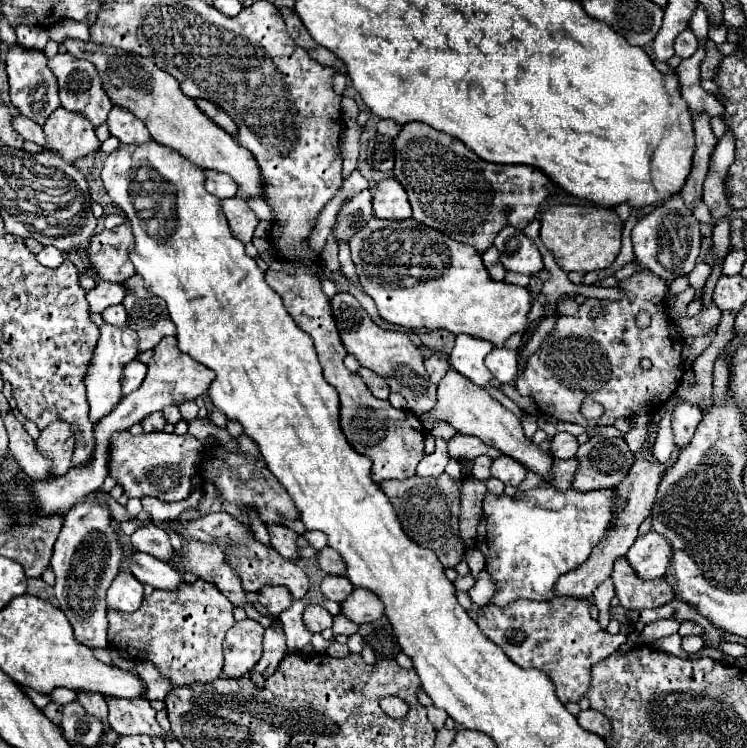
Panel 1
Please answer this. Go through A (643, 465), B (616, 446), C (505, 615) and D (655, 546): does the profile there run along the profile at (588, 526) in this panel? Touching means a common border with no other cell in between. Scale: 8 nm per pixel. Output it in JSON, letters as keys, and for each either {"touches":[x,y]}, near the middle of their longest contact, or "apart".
{"A":{"touches":[594,547]},"B":{"touches":[591,489]},"C":{"touches":[518,600]},"D":"apart"}

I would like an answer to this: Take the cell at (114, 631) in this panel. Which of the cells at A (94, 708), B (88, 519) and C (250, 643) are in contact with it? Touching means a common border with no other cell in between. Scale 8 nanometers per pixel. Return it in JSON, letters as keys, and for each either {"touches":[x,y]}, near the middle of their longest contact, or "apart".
{"A":"apart","B":{"touches":[107,627]},"C":{"touches":[222,648]}}

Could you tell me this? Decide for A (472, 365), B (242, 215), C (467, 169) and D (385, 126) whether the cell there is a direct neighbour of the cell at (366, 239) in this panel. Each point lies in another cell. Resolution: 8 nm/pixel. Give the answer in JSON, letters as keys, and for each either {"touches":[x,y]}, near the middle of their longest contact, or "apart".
{"A":{"touches":[476,337]},"B":"apart","C":{"touches":[446,234]},"D":"apart"}

